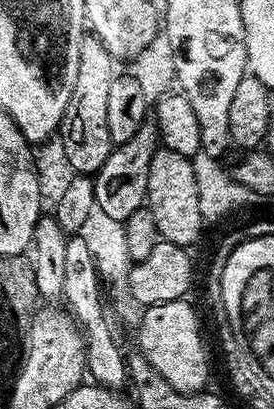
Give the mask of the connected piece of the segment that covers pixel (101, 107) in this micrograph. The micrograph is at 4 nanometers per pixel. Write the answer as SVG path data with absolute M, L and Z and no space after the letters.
M86 33L82 35L77 45L77 72L73 78L73 88L67 101L67 109L63 109L63 117L59 128L59 138L66 153L66 161L69 162L70 172L92 176L101 168L103 161L113 152L114 144L109 140L107 133L107 93L111 90L111 81L115 74L115 60L107 53L107 49L96 35Z

